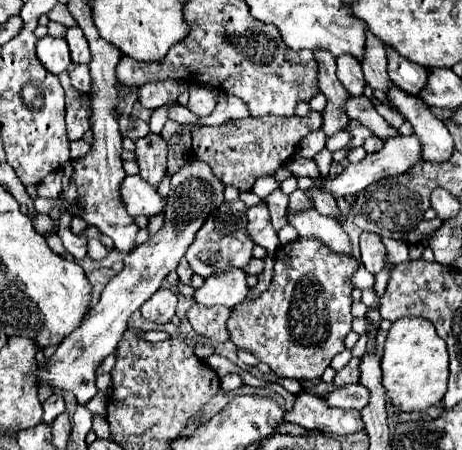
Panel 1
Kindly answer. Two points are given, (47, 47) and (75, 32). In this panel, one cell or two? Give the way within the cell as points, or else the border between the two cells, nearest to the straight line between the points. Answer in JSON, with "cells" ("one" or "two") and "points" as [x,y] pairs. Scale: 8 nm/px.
{"cells":"two","points":[[65,38],[70,49],[70,56],[72,62]]}

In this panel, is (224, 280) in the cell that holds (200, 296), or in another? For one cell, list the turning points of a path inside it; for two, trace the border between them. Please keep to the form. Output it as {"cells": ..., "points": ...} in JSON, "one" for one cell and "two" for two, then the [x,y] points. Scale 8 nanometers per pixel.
{"cells":"one","points":[[212,291]]}

